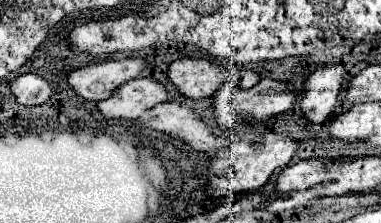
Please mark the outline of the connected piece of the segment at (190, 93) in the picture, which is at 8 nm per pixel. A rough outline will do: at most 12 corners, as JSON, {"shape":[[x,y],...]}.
{"shape":[[202,57],[168,67],[170,81],[190,99],[214,95],[226,67]]}

